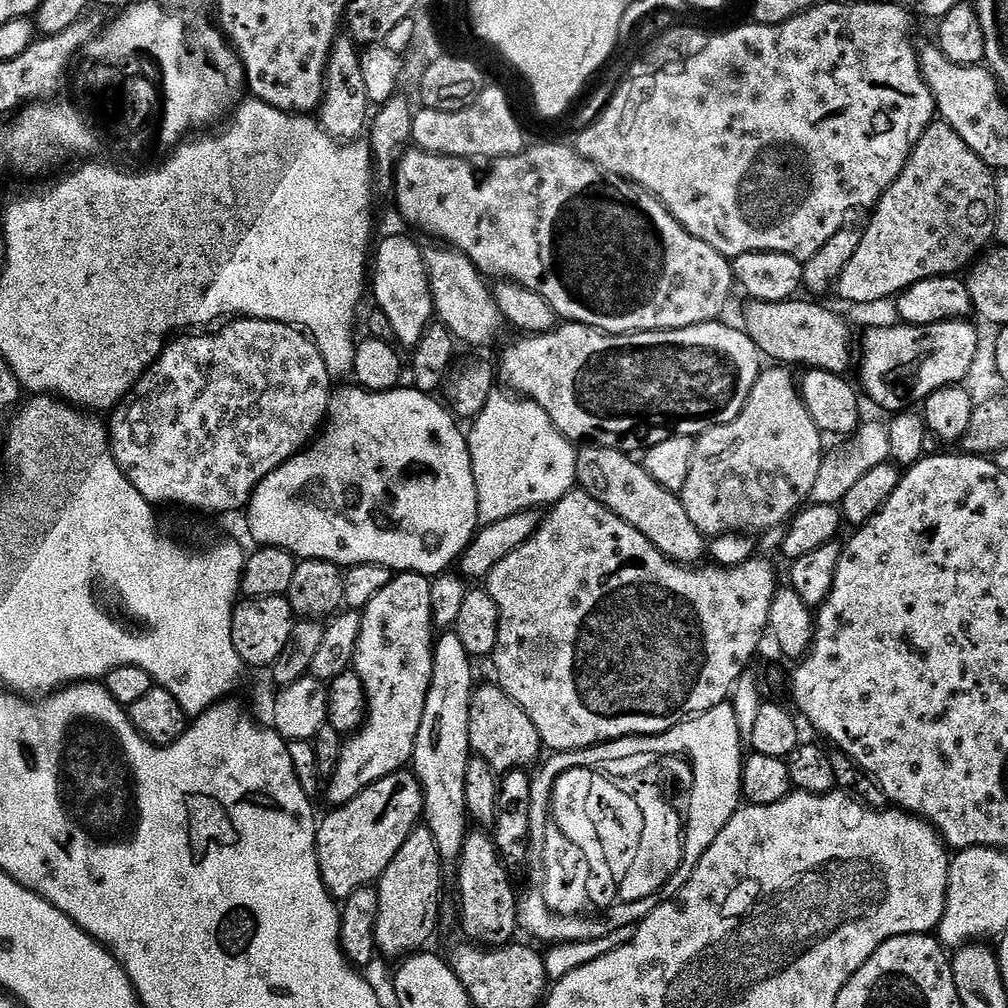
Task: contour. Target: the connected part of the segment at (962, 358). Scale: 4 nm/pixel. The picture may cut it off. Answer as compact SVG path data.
M966 320L924 325L902 322L898 326L870 329L862 340L860 362L860 378L867 396L889 412L898 412L905 407L906 392L922 400L941 388L963 383L977 348L977 327L968 323Z

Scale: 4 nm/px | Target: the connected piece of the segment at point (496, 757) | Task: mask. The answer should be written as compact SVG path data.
M495 683L484 684L475 689L471 695L471 703L468 705L468 746L477 757L480 757L489 765L496 774L513 770L527 769L527 764L532 764L542 753L542 745L530 718L522 711L514 701L509 698L504 689Z

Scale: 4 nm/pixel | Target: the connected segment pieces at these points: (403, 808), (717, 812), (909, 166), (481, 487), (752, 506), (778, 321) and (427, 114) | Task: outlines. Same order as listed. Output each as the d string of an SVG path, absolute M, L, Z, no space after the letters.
M401 770L393 772L391 776L383 776L358 793L348 804L333 807L331 811L325 820L319 821L316 829L316 862L320 867L320 877L330 895L334 898L346 898L354 894L354 890L379 881L386 866L390 866L394 854L398 854L402 842L421 819L424 811L424 789L411 771Z
M725 702L714 706L709 712L701 712L698 716L682 721L662 736L626 736L616 740L616 748L620 748L620 752L628 752L628 748L648 748L648 752L692 752L696 771L691 775L693 794L689 805L692 810L686 827L691 830L692 836L708 836L712 842L742 804L742 728L736 725L736 715L737 709Z
M943 122L929 124L921 133L920 139L913 143L900 176L881 194L879 202L871 209L869 216L872 217L869 218L864 233L861 231L858 236L858 250L854 250L854 256L850 258L850 262L846 262L846 266L835 281L834 288L840 291L841 298L849 300L852 304L876 304L887 296L895 297L919 280L928 280L931 276L950 276L959 273L959 268L967 269L989 247L988 239L993 239L994 236L994 176L992 180L991 175L993 176L993 173L988 165L980 161L978 154L974 154L974 150L970 150L970 146L962 142L962 138L958 138L958 134L949 124Z
M493 391L471 426L468 450L481 525L502 521L540 504L550 506L575 487L577 447L561 435L549 415L532 400Z
M784 366L768 367L761 371L760 377L754 382L738 416L728 424L719 424L701 432L692 449L692 461L678 495L690 522L698 526L705 538L728 533L748 534L752 532L751 528L783 525L814 490L826 451L825 437L801 400L797 381L792 381L788 373L791 371Z
M793 298L777 304L767 304L753 300L744 312L743 331L756 343L756 349L769 361L784 366L806 364L809 369L847 373L848 363L852 360L852 336L848 324L840 316L835 316L820 304Z
M485 87L480 95L472 103L457 112L443 112L433 108L417 107L412 113L412 139L411 143L420 148L423 152L433 152L443 156L457 156L463 160L473 162L491 162L499 160L501 156L513 156L524 151L526 141L516 116L512 113L512 104L508 96L500 88Z

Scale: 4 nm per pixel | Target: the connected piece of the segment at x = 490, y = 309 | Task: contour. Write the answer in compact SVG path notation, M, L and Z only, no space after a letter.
M432 246L423 253L424 267L428 269L428 282L432 285L432 302L435 315L439 323L443 324L457 341L465 340L468 344L480 348L487 340L492 340L500 332L502 317L499 307L496 305L493 291L486 286L485 277L466 258L461 252L455 251L447 246Z

